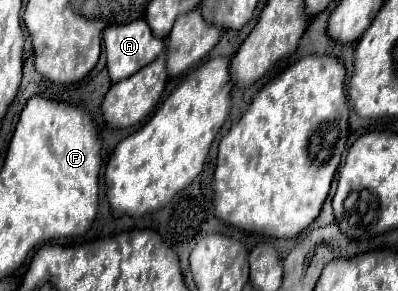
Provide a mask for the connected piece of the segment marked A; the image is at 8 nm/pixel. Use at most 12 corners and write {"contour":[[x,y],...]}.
{"contour":[[146,20],[104,30],[110,80],[120,82],[164,50]]}

